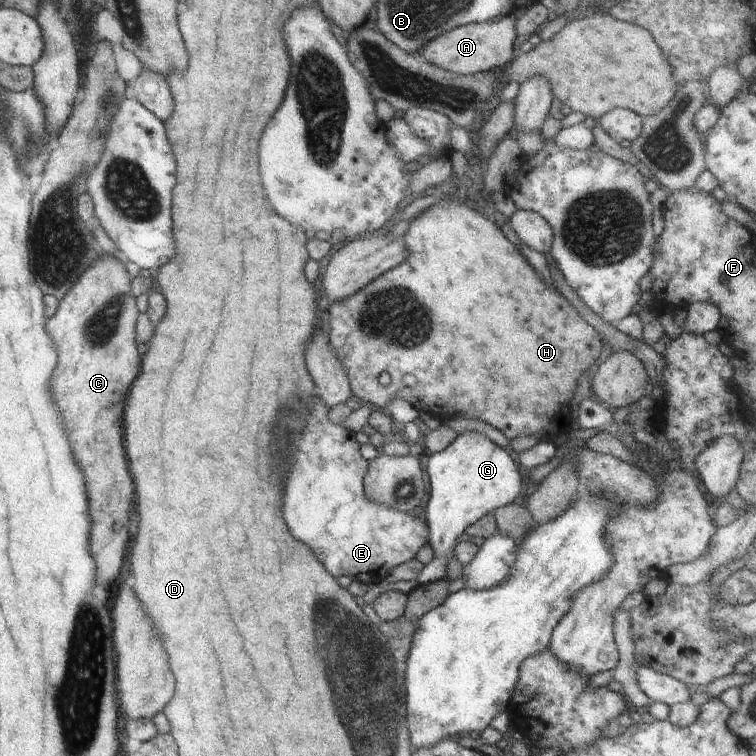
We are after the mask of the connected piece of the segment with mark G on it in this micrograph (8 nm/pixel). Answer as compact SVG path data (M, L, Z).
M476 431L458 434L455 440L443 451L430 454L428 466L426 466L428 480L430 480L430 497L424 509L423 517L429 534L428 544L432 546L434 555L430 562L424 565L416 579L420 584L425 585L446 579L446 564L448 564L450 558L455 556L456 540L465 533L466 528L498 507L505 507L514 502L514 498L522 490L522 476L518 471L518 466L516 459L512 458L505 448L496 445Z

